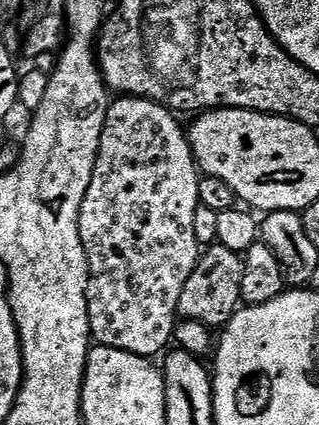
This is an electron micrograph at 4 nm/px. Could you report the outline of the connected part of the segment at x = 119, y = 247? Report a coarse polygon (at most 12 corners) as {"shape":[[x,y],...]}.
{"shape":[[111,100],[78,220],[91,338],[157,358],[200,258],[187,130]]}

